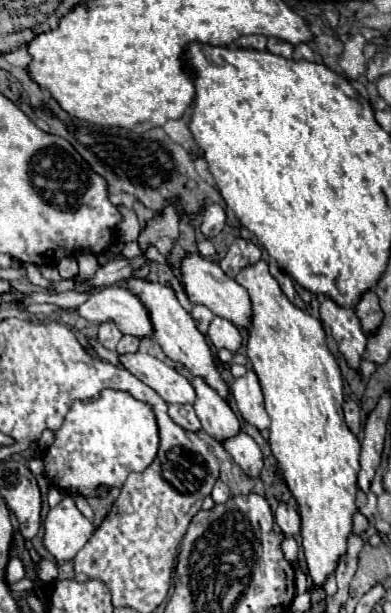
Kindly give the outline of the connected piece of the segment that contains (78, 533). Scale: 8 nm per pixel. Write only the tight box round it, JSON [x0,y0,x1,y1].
[43,496,93,560]

